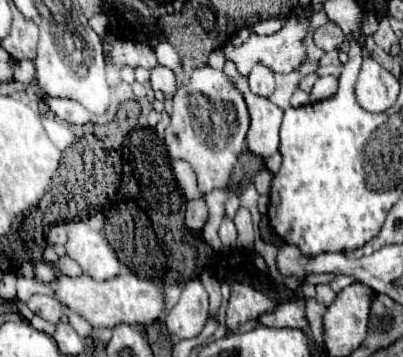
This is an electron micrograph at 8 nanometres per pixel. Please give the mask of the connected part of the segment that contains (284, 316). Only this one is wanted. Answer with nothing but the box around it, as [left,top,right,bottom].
[258,299,308,329]

